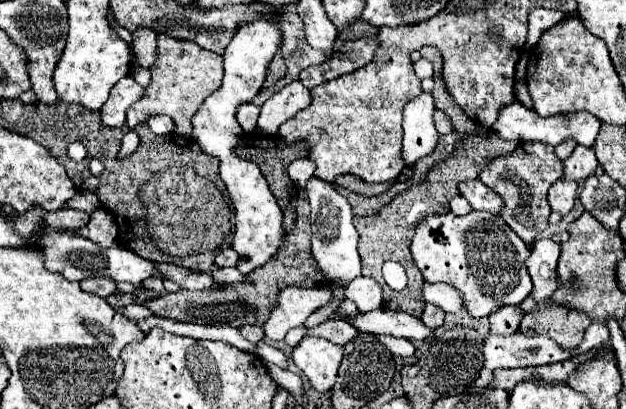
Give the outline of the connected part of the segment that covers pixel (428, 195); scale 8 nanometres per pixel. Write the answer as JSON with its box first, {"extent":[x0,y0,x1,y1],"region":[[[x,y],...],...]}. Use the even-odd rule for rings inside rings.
{"extent":[354,47,516,317],"region":[[[422,47],[420,55],[424,59],[430,59],[434,63],[434,101],[436,101],[436,109],[442,109],[450,119],[452,119],[452,127],[456,133],[462,133],[462,141],[458,141],[458,145],[454,145],[454,153],[452,157],[448,157],[446,161],[434,165],[434,169],[430,169],[430,173],[426,173],[426,179],[418,185],[408,187],[406,191],[398,193],[388,205],[384,205],[376,215],[372,217],[354,217],[354,225],[360,233],[360,241],[358,241],[358,253],[362,259],[362,275],[376,279],[382,285],[384,291],[384,307],[394,309],[394,311],[404,311],[410,313],[414,317],[422,315],[424,309],[424,299],[422,299],[422,273],[416,269],[414,259],[410,257],[410,241],[414,235],[416,225],[422,221],[422,217],[428,215],[436,215],[436,213],[444,213],[448,211],[448,201],[458,195],[458,183],[460,181],[468,181],[468,179],[478,179],[480,171],[488,165],[488,161],[492,161],[498,155],[510,153],[516,149],[514,143],[510,141],[502,141],[498,137],[498,133],[494,133],[494,129],[488,127],[480,127],[478,123],[470,121],[470,117],[466,117],[466,113],[462,113],[462,109],[458,107],[458,103],[450,97],[450,93],[446,91],[446,85],[442,81],[442,55],[436,47]],[[384,261],[398,261],[408,275],[408,285],[404,291],[394,291],[386,285],[386,281],[382,279],[382,263]]]}

